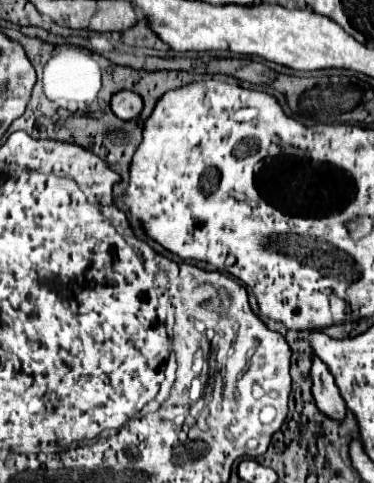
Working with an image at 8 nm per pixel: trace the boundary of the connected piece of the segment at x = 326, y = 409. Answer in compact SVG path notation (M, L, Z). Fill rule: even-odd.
M313 357L311 379L313 379L313 397L317 403L317 409L329 419L341 421L345 417L345 401L339 395L333 375L317 357Z

